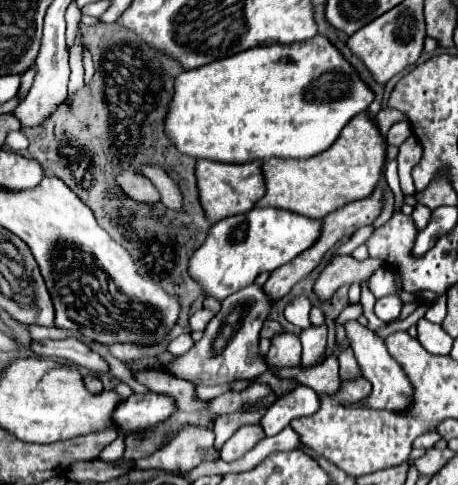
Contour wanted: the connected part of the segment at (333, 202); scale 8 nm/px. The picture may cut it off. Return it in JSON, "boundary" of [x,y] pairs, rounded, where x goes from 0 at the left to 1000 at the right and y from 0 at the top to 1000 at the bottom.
{"boundary":[[[786,233],[760,249],[742,270],[742,282],[716,311],[686,320],[681,328],[590,328],[576,332],[572,357],[581,373],[581,398],[559,427],[603,427],[629,431],[638,439],[703,452],[716,439],[742,431],[755,419],[803,406],[825,369],[843,332],[843,291],[830,278],[817,249],[803,233]]]}

